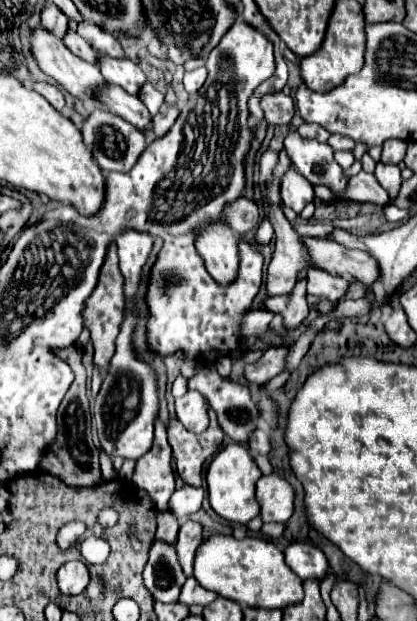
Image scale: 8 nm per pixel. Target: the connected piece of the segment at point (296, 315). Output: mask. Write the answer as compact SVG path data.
M304 279L296 283L292 293L266 299L262 303L262 309L270 311L270 313L280 313L284 317L284 329L286 331L298 329L310 313L308 303L306 303L306 283L304 283Z

